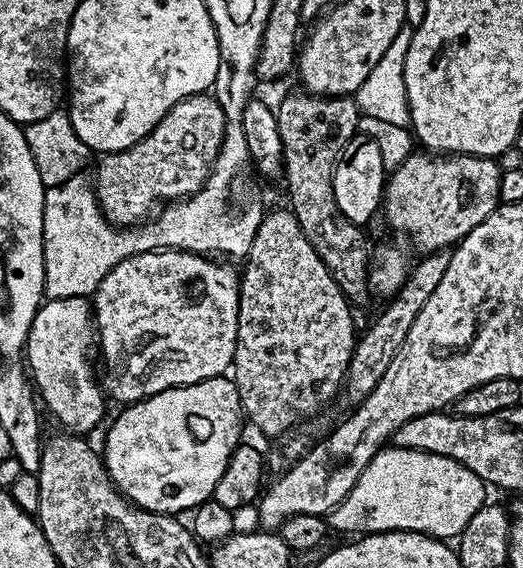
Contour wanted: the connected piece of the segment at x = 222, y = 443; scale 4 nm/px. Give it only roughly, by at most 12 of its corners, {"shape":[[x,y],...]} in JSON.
{"shape":[[233,380],[127,404],[106,474],[140,509],[211,500],[243,440]]}

